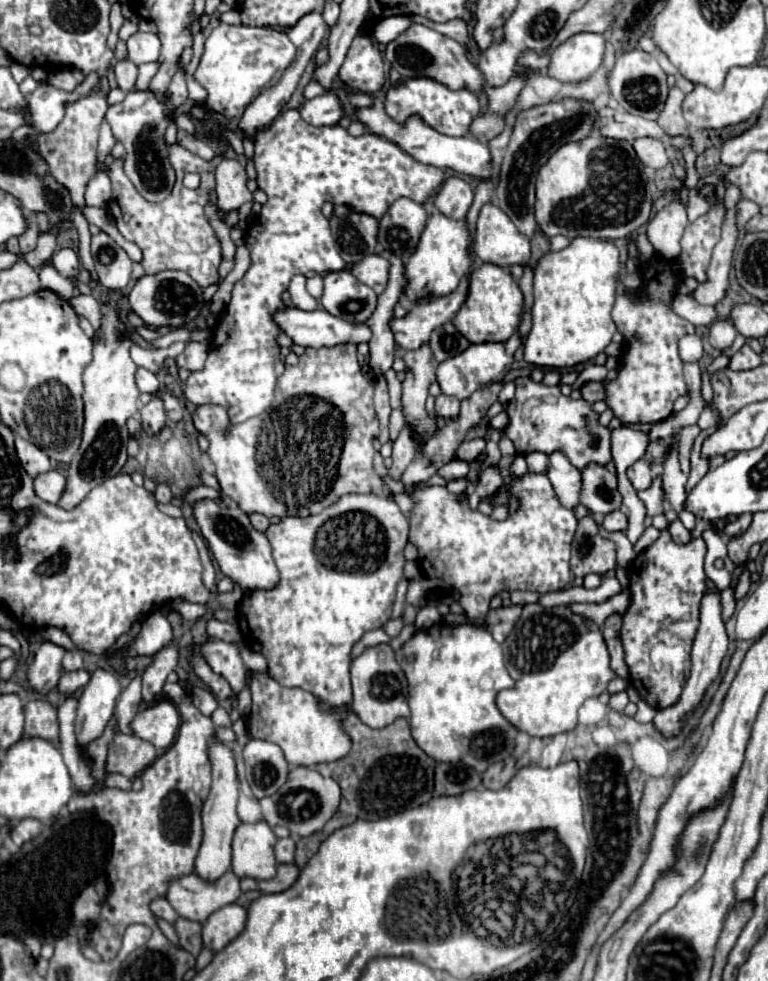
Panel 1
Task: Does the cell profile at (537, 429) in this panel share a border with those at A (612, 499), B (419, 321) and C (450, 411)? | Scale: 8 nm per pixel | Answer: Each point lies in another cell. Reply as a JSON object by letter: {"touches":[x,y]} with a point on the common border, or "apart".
{"A":{"touches":[596,464]},"B":"apart","C":"apart"}

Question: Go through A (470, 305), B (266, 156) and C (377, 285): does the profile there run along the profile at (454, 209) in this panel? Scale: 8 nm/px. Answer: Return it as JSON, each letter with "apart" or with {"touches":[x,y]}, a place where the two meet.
{"A":"apart","B":{"touches":[439,187]},"C":"apart"}

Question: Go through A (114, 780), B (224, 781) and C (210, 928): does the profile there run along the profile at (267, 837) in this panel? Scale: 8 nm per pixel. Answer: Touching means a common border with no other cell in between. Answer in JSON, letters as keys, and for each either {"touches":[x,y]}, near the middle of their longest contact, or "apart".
{"A":"apart","B":{"touches":[231,845]},"C":"apart"}

